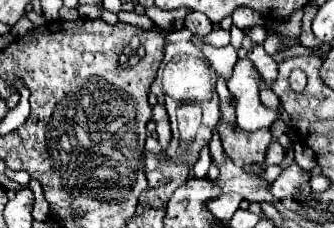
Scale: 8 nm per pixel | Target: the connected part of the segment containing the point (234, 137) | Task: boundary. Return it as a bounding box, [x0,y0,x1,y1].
[217,121,273,167]

